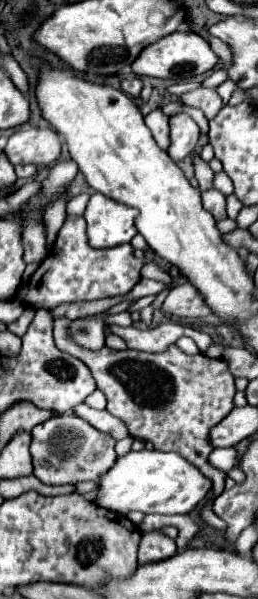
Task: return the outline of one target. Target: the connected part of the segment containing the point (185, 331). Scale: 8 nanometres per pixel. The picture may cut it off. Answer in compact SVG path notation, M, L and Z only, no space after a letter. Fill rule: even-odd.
M179 322L159 324L157 328L151 328L151 330L141 330L135 326L129 326L129 328L111 326L111 330L113 330L113 334L121 336L131 350L141 350L141 352L165 352L181 336L193 338L197 342L197 346L201 348L201 352L205 352L211 344L209 334L205 334L193 326L179 324Z

